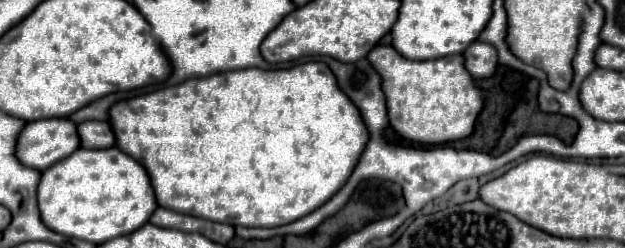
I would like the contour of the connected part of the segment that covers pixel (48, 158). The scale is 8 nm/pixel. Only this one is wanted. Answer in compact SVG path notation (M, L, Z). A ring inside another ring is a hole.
M40 119L28 123L20 133L16 157L28 167L44 171L76 149L80 149L76 123L70 119Z

